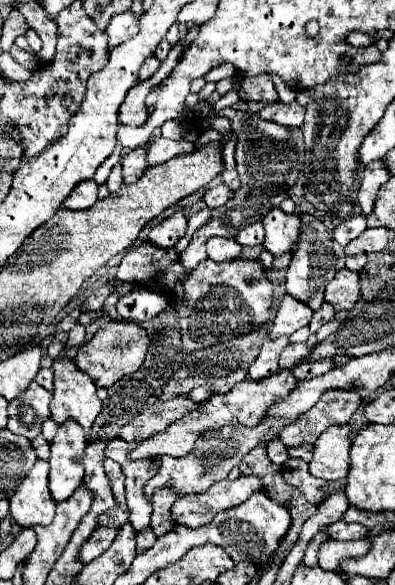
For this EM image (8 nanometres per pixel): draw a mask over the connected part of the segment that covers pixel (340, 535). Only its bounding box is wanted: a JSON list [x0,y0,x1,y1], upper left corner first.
[328,521,370,539]

